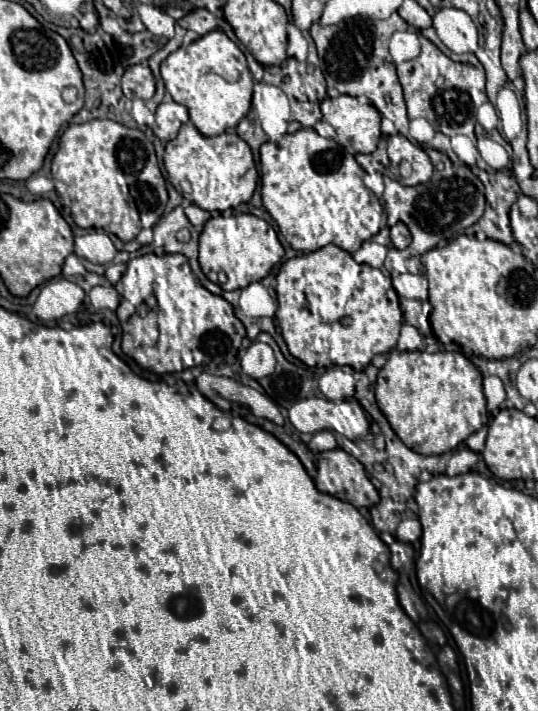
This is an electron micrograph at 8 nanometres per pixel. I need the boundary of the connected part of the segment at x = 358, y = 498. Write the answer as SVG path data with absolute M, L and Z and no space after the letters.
M342 448L318 454L316 488L356 508L372 508L380 502L378 490L364 472L364 466Z

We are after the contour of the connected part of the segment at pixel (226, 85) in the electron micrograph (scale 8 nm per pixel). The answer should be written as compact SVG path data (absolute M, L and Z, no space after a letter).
M220 30L208 32L206 36L194 40L192 44L188 44L186 48L178 48L176 52L172 52L162 62L162 78L164 78L168 94L174 98L174 102L188 108L190 120L194 122L194 126L204 136L218 136L218 134L226 132L228 128L234 128L250 110L254 78L248 70L248 64L246 64L246 58L244 58L242 50Z

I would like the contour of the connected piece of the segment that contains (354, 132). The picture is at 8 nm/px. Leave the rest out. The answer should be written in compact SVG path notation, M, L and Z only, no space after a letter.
M352 96L326 98L320 104L324 122L336 132L336 142L360 154L376 150L380 140L380 114L372 104L362 104Z

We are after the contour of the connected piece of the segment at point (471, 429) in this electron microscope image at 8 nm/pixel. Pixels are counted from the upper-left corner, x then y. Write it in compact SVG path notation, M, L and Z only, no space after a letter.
M392 350L386 366L378 372L376 400L400 440L424 456L454 450L488 422L482 374L460 352Z

